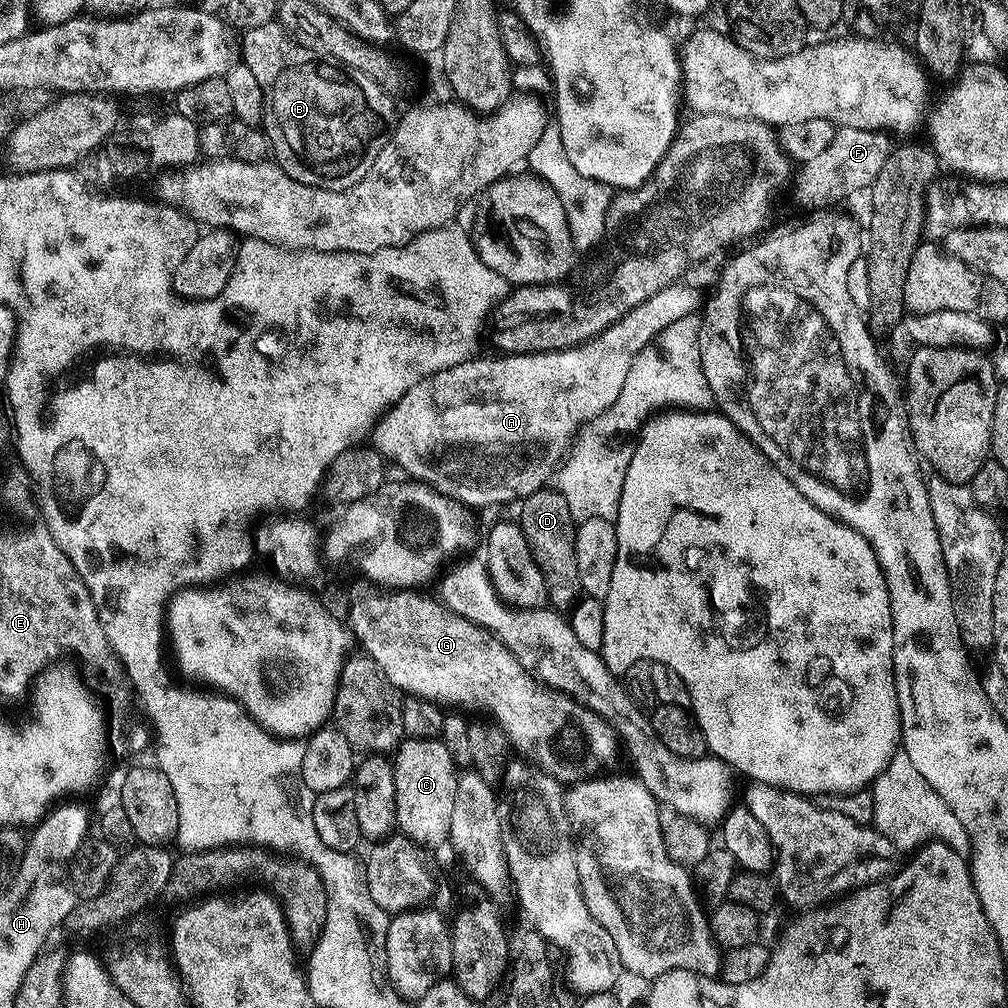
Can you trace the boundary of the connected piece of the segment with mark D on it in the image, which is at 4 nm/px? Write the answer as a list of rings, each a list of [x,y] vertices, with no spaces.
[[[545,486],[534,494],[523,497],[521,504],[524,505],[520,508],[518,523],[522,534],[526,534],[534,562],[538,562],[538,570],[542,570],[548,591],[548,604],[557,610],[571,609],[582,596],[578,578],[578,554],[574,554],[578,521],[570,514],[566,498],[562,498],[562,494],[552,486]]]

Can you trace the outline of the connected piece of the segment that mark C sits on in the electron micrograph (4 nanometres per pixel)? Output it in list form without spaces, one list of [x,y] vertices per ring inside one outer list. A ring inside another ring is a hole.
[[[443,740],[400,741],[394,753],[394,794],[396,828],[425,850],[433,850],[450,840],[450,818],[454,818],[454,790],[458,766]]]

